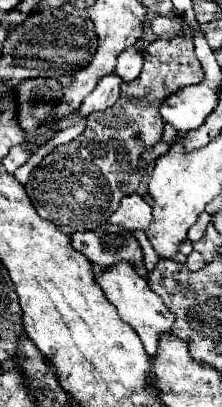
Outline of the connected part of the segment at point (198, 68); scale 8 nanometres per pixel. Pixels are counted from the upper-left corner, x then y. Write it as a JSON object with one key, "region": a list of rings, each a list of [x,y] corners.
{"region":[[[182,35],[174,39],[152,41],[144,51],[142,73],[134,81],[122,85],[120,99],[110,109],[90,113],[90,117],[86,119],[86,131],[80,137],[76,137],[72,143],[60,145],[54,153],[46,155],[40,165],[32,169],[30,179],[26,183],[26,193],[34,209],[38,211],[38,215],[56,223],[66,235],[72,235],[76,231],[98,229],[100,225],[108,223],[114,209],[118,209],[122,197],[136,193],[138,185],[148,173],[148,167],[140,165],[140,157],[144,155],[144,151],[152,149],[162,137],[164,125],[162,125],[162,119],[158,117],[158,105],[162,105],[162,101],[170,93],[176,93],[186,85],[200,83],[202,79],[204,79],[204,69],[196,59],[194,41],[190,37]]]}

